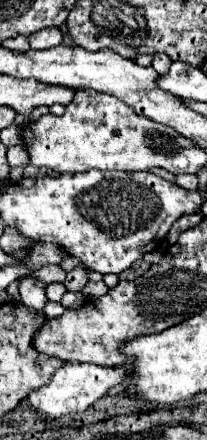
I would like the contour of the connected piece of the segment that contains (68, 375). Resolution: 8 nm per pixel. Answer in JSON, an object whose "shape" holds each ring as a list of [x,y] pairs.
{"shape":[[[66,362],[62,368],[54,372],[48,384],[42,388],[30,392],[22,404],[28,404],[34,412],[48,416],[48,418],[62,418],[68,414],[84,412],[90,404],[94,404],[98,398],[102,398],[110,388],[122,384],[126,380],[126,370],[124,368],[106,368],[106,366],[96,366],[96,364],[72,364]]]}

